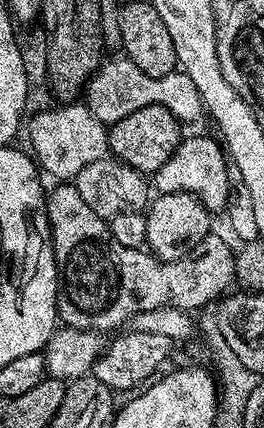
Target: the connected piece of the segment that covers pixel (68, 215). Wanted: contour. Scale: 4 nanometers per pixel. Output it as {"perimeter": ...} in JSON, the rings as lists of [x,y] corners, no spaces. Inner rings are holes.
{"perimeter":[[[59,182],[54,186],[56,188],[52,192],[50,189],[46,193],[45,211],[47,213],[47,224],[51,227],[51,242],[55,246],[55,265],[59,271],[59,306],[57,316],[66,327],[81,328],[84,330],[90,328],[104,330],[103,328],[117,328],[121,324],[126,325],[132,316],[136,316],[138,312],[144,312],[145,310],[157,310],[158,308],[192,310],[191,308],[203,308],[206,304],[212,303],[211,305],[214,305],[232,287],[235,279],[235,252],[221,237],[215,236],[216,234],[208,234],[204,240],[197,242],[197,246],[193,246],[193,250],[189,250],[181,258],[177,258],[176,260],[159,260],[157,257],[152,256],[150,251],[143,248],[126,248],[125,246],[121,246],[121,242],[117,242],[117,238],[113,238],[108,221],[104,217],[93,214],[93,210],[89,210],[89,206],[85,206],[81,194],[77,194],[74,183]]]}

